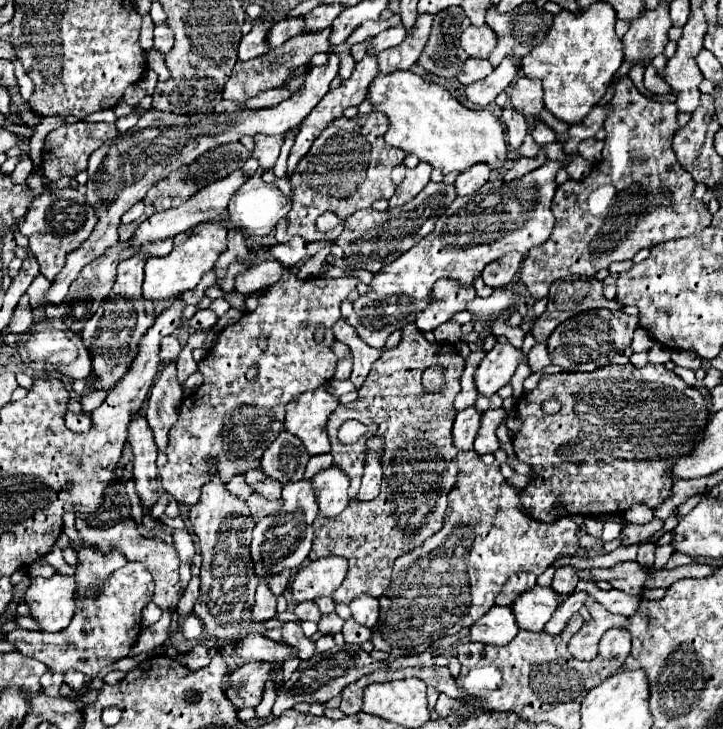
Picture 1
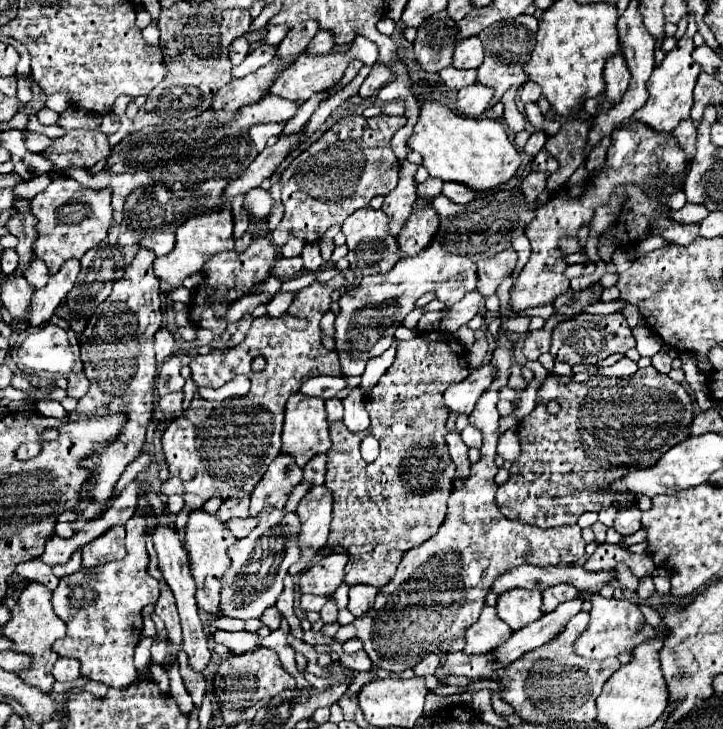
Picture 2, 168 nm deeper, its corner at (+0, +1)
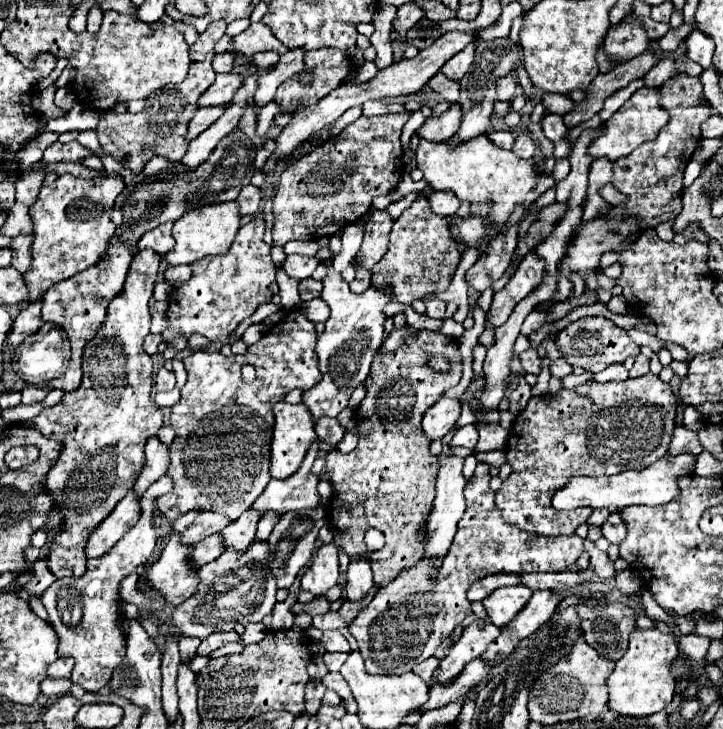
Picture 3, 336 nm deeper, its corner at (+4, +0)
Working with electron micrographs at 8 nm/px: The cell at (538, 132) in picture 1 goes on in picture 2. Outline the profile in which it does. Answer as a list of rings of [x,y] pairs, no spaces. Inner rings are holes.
[[[535,132],[535,134],[531,134],[531,138],[527,140],[527,144],[525,144],[523,152],[525,152],[525,154],[529,154],[529,156],[535,156],[535,154],[543,148],[545,140],[547,140],[545,132]]]

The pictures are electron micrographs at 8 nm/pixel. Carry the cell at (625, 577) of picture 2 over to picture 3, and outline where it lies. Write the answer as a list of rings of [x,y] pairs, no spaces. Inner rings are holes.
[[[593,549],[593,551],[589,551],[589,557],[591,557],[591,555],[595,555],[595,561],[591,561],[591,563],[595,565],[595,569],[597,569],[597,575],[599,575],[599,577],[609,579],[609,577],[615,577],[615,575],[617,575],[617,573],[615,573],[613,563],[611,563],[611,561],[607,561],[607,557],[603,555],[603,551]]]

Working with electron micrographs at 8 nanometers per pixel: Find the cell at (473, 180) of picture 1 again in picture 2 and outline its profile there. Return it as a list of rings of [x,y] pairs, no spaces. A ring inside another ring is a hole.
[[[445,182],[441,194],[447,196],[455,204],[469,204],[471,198],[475,196],[473,190],[465,190],[465,186],[457,186],[455,182]]]

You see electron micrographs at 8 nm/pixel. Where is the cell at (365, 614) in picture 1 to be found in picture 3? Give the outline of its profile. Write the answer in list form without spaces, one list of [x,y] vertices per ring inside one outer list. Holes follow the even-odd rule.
[[[359,559],[359,561],[351,561],[349,569],[347,569],[347,599],[349,601],[361,601],[369,589],[373,587],[373,573],[369,567],[367,559]]]

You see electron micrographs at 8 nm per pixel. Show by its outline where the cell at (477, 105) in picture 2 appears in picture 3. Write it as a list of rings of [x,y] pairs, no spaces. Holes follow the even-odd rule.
[[[453,103],[443,115],[427,119],[417,129],[417,135],[423,139],[429,139],[429,141],[445,141],[457,133],[459,125],[461,125],[461,105]]]

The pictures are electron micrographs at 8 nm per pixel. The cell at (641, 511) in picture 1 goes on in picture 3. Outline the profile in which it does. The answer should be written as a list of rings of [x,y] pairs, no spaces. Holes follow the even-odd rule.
[[[611,513],[609,519],[601,525],[603,537],[611,543],[621,543],[625,539],[625,521],[621,519],[619,513]]]

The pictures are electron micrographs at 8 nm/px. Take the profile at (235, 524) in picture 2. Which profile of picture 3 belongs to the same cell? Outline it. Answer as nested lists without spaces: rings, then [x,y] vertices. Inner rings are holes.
[[[219,533],[209,535],[195,545],[193,563],[195,563],[195,567],[201,567],[201,565],[217,559],[221,553],[223,553],[223,537]]]

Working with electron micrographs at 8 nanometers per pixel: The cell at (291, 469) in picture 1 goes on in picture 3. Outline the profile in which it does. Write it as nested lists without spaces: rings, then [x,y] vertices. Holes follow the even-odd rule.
[[[249,509],[245,515],[241,515],[241,519],[233,521],[231,525],[227,525],[221,531],[223,539],[227,539],[227,547],[225,549],[235,547],[237,551],[243,551],[253,539],[259,519],[261,519],[261,513],[257,509]]]

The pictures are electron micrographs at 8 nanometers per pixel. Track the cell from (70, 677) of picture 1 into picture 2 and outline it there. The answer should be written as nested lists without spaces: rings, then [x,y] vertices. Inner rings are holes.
[[[57,658],[57,662],[53,664],[53,676],[59,682],[71,682],[75,678],[79,678],[79,662],[75,658]]]

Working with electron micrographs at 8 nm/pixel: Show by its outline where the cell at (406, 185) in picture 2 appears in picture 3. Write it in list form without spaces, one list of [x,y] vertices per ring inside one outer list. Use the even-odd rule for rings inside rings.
[[[373,209],[367,235],[363,237],[363,245],[357,253],[357,263],[361,263],[365,269],[371,269],[387,251],[389,243],[389,231],[393,229],[393,219],[387,213],[387,209]]]

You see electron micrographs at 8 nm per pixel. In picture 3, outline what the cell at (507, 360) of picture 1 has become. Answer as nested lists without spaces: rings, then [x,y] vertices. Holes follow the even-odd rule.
[[[441,397],[423,417],[425,435],[431,441],[443,439],[443,435],[455,425],[459,415],[461,415],[461,401],[459,399]]]

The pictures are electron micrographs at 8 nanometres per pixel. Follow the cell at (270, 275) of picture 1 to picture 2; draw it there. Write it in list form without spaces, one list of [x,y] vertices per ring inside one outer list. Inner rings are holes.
[[[301,256],[297,258],[279,258],[275,262],[275,268],[273,268],[273,274],[279,276],[279,278],[295,278],[297,274],[301,274],[305,268],[303,268],[303,260]]]

